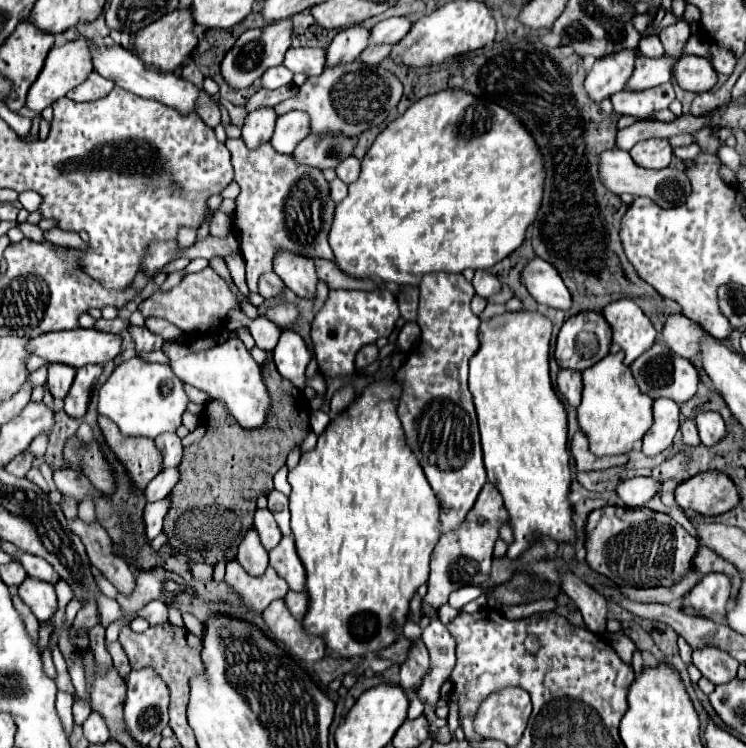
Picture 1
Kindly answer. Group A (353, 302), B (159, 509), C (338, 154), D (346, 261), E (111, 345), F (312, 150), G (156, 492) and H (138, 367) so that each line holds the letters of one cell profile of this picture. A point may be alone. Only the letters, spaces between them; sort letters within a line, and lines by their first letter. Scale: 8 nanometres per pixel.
A
B
C F
D
E
G
H

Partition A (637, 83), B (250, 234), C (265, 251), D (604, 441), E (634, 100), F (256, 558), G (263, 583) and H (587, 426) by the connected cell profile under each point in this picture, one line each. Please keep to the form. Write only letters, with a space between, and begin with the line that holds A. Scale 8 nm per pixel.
A
B C
D H
E
F
G

